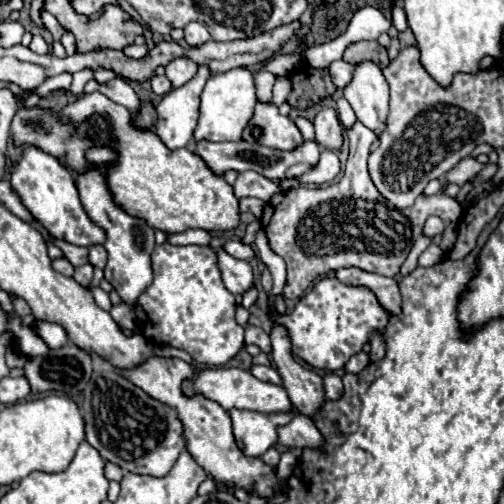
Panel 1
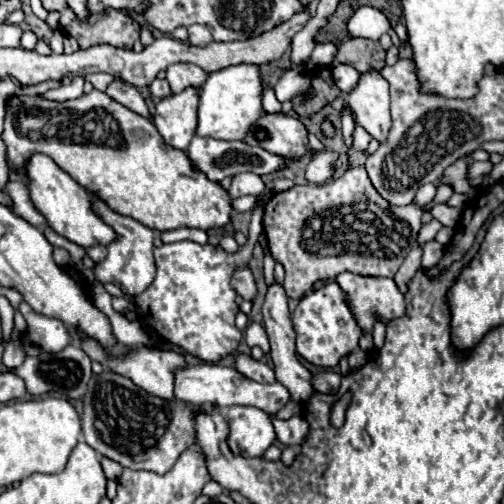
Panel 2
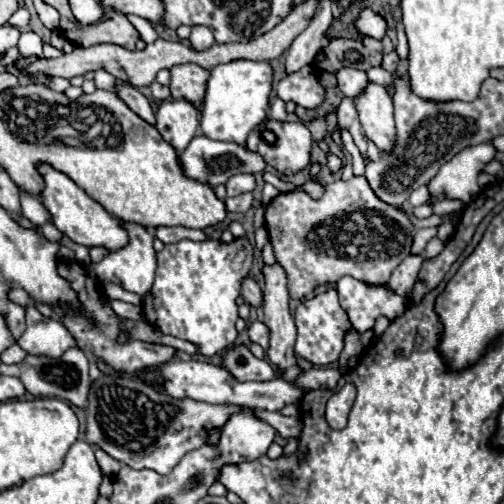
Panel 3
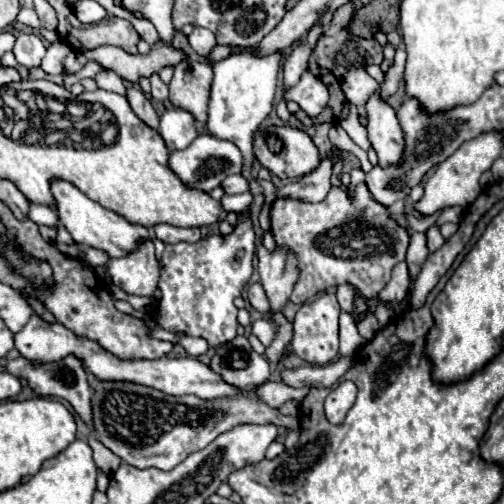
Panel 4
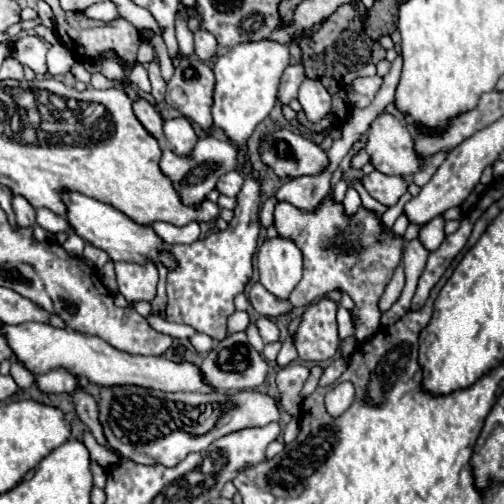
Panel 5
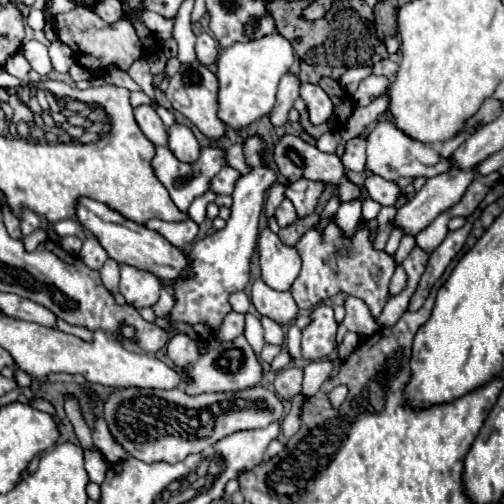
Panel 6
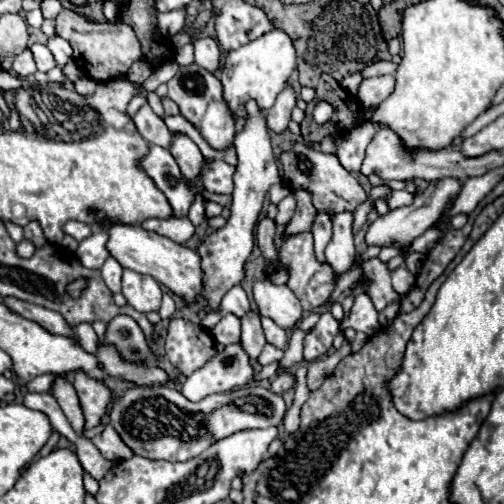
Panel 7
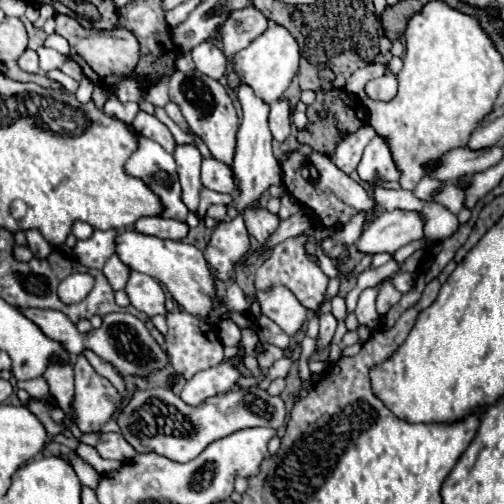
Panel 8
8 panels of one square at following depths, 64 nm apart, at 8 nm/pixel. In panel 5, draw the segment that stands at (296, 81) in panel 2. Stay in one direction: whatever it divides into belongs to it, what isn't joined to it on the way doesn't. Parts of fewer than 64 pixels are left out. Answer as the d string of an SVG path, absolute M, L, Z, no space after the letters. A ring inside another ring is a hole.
M304 78L298 90L298 102L302 104L302 110L306 112L310 122L318 122L330 112L330 94L320 80Z

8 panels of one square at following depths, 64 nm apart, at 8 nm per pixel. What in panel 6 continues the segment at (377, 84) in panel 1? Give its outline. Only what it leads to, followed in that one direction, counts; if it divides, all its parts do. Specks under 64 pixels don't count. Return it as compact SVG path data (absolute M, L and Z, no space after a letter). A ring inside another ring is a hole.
M380 120L366 136L368 146L366 146L366 154L368 154L368 162L366 168L372 170L374 174L386 178L386 180L398 180L402 176L406 178L416 178L416 176L424 176L424 178L432 178L436 174L442 174L450 168L450 160L440 158L436 150L432 150L430 146L412 140L408 134L400 132L400 128L396 128L396 124L392 120Z

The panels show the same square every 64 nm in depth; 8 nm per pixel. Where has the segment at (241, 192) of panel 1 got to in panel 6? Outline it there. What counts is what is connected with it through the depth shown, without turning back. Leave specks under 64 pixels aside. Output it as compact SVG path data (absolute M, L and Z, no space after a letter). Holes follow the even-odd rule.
M224 166L224 168L220 170L220 174L212 180L210 190L212 190L212 192L216 192L216 194L232 194L238 178L240 178L240 174L238 174L234 168Z

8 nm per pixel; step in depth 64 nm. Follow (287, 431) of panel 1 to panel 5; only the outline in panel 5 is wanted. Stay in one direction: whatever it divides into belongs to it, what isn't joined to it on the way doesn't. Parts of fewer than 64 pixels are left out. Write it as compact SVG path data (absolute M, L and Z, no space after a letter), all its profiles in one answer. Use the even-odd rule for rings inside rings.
M102 386L98 414L106 444L116 454L136 464L162 464L166 468L176 466L192 452L206 450L214 440L230 432L280 420L278 404L268 394L166 394L140 386Z

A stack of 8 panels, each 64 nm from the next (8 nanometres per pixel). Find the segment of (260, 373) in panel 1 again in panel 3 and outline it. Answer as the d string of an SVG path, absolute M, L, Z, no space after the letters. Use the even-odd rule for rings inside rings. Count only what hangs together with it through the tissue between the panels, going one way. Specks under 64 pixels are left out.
M234 346L226 350L224 356L224 368L236 378L236 380L258 380L266 382L272 380L276 374L272 366L266 360L256 358L246 346Z

